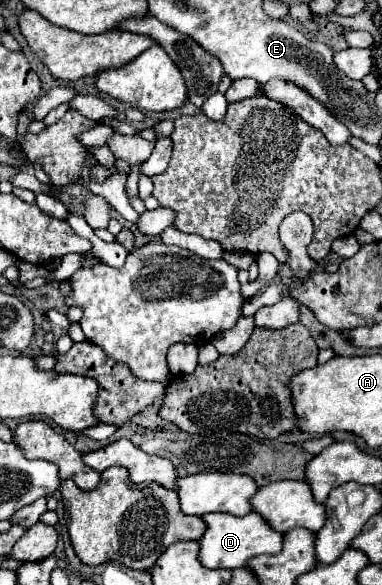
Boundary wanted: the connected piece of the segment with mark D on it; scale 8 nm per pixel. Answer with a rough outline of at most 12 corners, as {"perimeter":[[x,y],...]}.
{"perimeter":[[205,514],[201,562],[241,568],[279,554],[283,534],[261,514]]}

